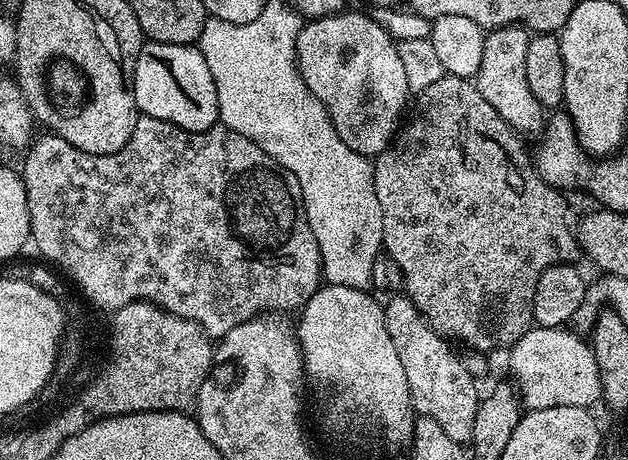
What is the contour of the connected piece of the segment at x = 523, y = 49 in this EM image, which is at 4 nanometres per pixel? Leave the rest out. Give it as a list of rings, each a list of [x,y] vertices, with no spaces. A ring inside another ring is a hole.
[[[521,26],[496,28],[485,33],[483,42],[483,58],[474,85],[484,94],[485,100],[510,123],[510,127],[519,134],[525,132],[541,133],[544,128],[544,109],[536,98],[532,98],[532,90],[528,90],[527,59],[528,42],[531,33]]]

